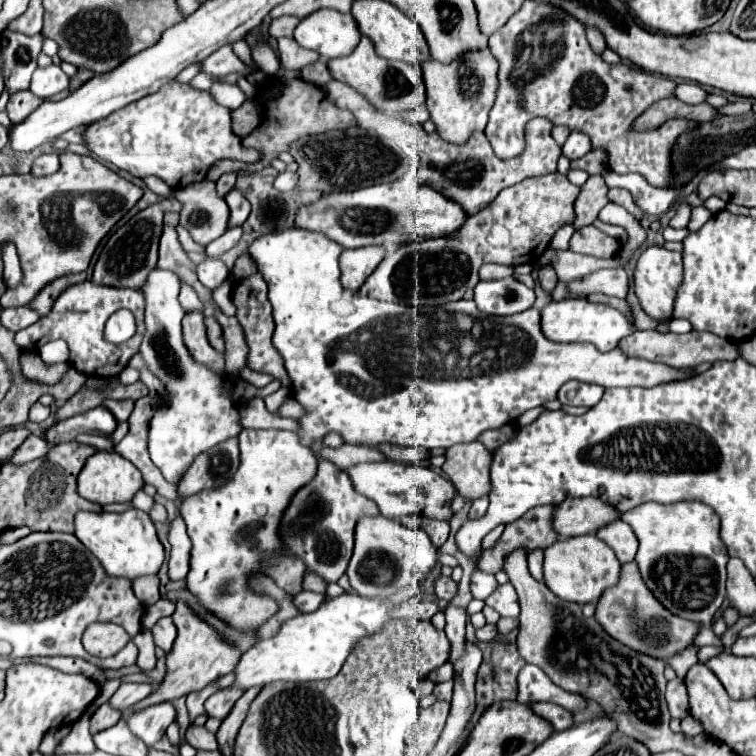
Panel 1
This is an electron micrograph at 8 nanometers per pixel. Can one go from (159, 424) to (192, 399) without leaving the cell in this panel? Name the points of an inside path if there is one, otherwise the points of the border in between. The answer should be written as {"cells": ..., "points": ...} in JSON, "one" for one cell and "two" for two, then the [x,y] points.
{"cells":"one","points":[[180,416]]}

